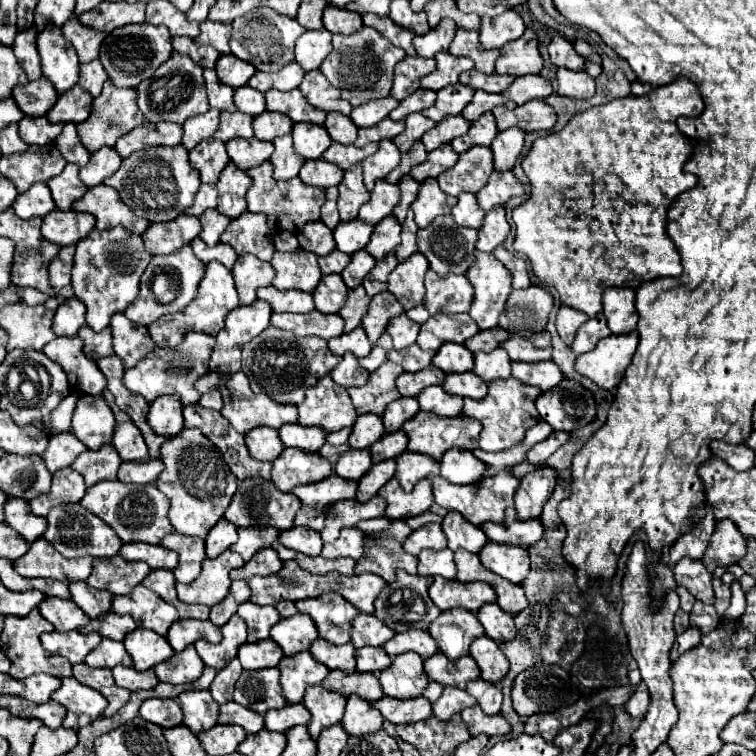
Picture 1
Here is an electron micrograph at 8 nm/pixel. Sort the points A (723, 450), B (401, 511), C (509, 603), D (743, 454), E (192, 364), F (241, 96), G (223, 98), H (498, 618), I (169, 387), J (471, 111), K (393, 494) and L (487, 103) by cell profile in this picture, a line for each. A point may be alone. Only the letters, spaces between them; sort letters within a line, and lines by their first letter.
A D
B K
C
E I
F
G
H
J L

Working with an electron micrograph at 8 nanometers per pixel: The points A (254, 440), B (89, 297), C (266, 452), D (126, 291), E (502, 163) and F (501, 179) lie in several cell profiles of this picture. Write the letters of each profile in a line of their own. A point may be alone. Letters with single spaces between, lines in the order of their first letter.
A C
B D
E
F

